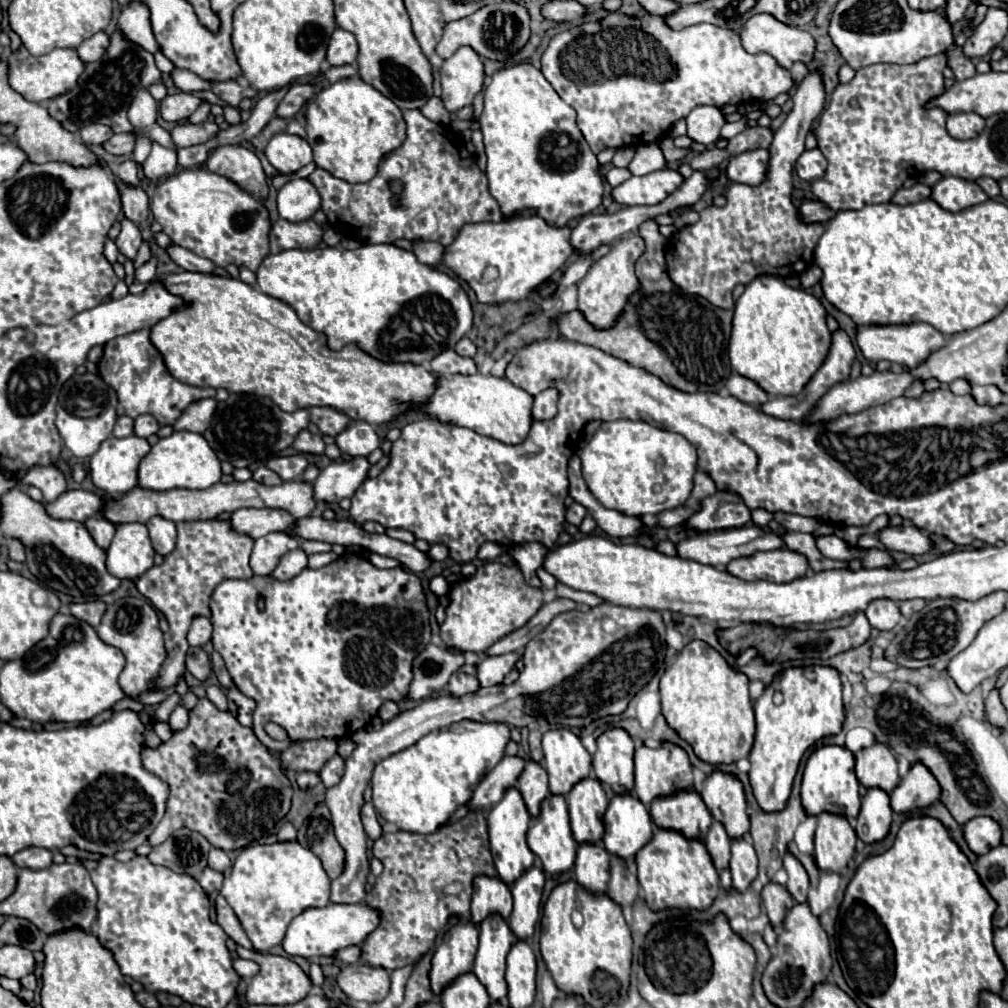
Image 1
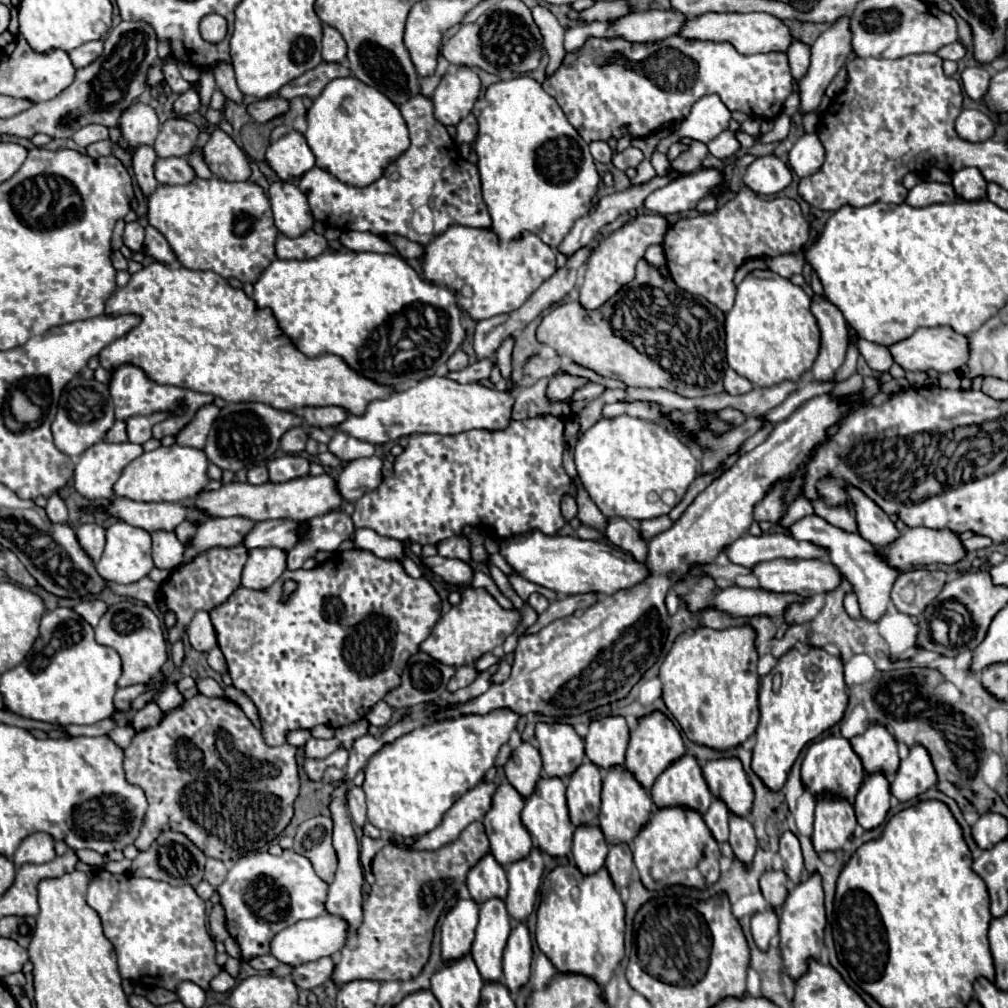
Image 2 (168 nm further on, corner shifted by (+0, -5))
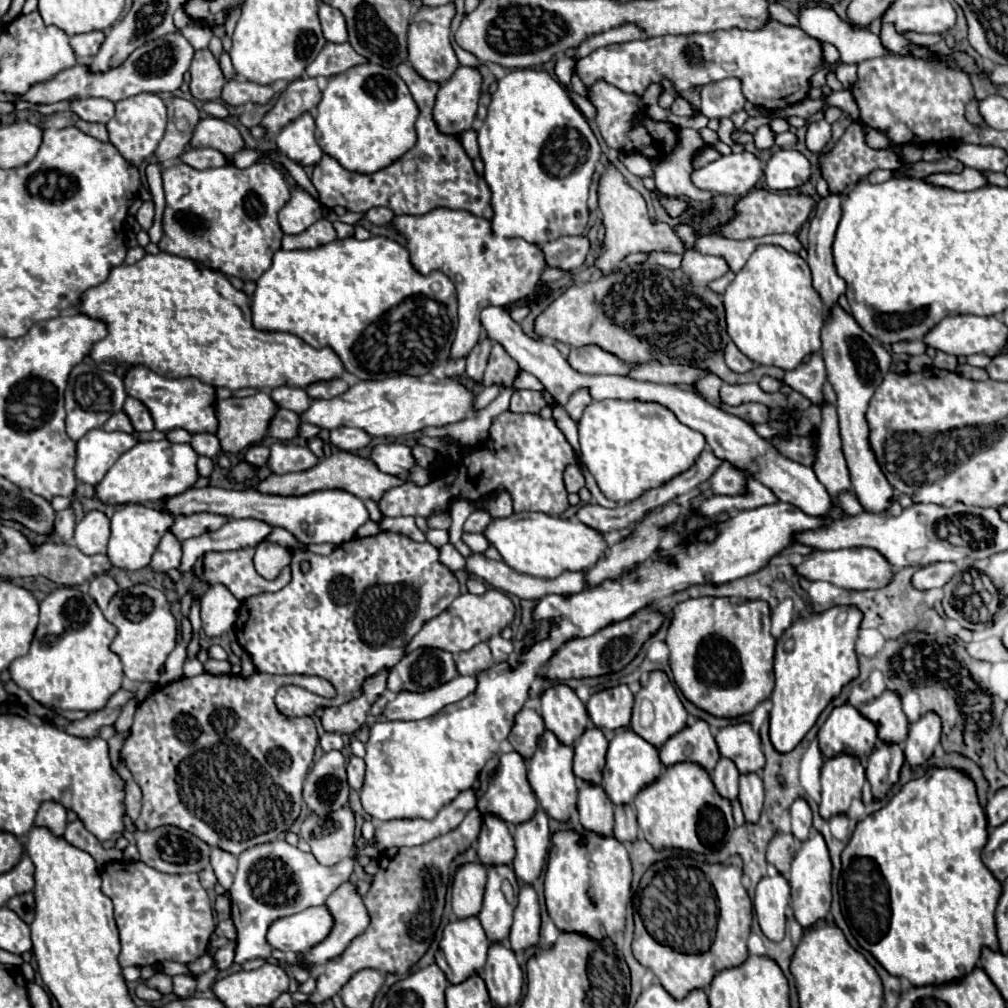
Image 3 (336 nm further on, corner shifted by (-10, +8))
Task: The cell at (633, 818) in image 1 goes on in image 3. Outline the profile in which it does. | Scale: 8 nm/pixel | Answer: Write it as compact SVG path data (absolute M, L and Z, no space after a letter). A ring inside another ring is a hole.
M631 726L619 728L611 732L609 740L609 750L607 750L607 764L603 768L603 788L607 790L609 798L613 804L623 804L631 802L635 794L655 778L655 774L661 774L663 764L659 760L659 752L653 744L643 740L639 734L631 730Z

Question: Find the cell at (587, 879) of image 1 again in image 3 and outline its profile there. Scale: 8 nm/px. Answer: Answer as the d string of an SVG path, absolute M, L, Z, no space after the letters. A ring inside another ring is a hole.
M581 782L579 784L577 808L579 808L581 824L587 830L595 830L597 834L611 834L611 826L613 826L613 802L609 800L607 792L599 784L591 784L591 782Z

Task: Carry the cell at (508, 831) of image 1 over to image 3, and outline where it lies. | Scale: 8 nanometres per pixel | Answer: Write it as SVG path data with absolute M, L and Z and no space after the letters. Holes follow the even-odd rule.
M511 750L507 754L499 754L499 764L495 768L495 774L489 778L487 792L477 800L477 810L481 814L495 814L515 826L515 822L525 822L527 818L531 818L531 814L535 814L537 806L539 806L537 798L527 782L527 770L525 770L523 756L515 750Z

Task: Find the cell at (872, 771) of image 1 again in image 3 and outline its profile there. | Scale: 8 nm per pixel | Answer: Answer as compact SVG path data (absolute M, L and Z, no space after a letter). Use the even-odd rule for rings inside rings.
M885 690L881 696L859 706L859 712L877 724L879 738L885 742L903 742L907 738L909 720L901 710L901 698L893 690Z

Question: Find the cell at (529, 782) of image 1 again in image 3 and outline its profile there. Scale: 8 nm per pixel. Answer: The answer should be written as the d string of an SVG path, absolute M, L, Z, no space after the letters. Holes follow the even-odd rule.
M523 706L515 716L515 724L509 734L509 742L519 754L529 758L531 750L535 750L535 738L539 738L539 734L543 734L543 730L545 730L545 722L539 716L539 712Z

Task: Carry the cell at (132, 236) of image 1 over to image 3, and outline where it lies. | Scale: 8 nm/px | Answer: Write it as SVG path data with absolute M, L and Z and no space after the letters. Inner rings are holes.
M147 200L147 202L143 202L143 206L139 208L135 218L137 218L137 222L141 224L143 230L149 230L151 224L153 224L153 216L155 216L155 206L153 206L151 200Z

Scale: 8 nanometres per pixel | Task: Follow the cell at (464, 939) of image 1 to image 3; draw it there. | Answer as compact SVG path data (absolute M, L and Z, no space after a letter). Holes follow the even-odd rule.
M467 862L461 864L459 870L455 872L453 878L453 912L457 918L469 918L469 916L477 916L479 914L479 906L483 904L483 886L487 882L487 868L481 862Z

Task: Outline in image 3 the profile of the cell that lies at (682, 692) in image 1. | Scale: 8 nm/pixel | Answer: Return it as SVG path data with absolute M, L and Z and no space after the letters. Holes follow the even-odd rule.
M701 596L679 602L673 608L665 642L671 650L669 664L673 680L685 698L721 718L749 714L759 702L767 700L775 682L775 638L771 636L769 616L771 610L765 600L733 602L731 598Z

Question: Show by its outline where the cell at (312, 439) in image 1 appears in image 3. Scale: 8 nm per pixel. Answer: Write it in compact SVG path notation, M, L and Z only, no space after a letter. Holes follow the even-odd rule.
M279 408L275 416L269 422L269 436L277 440L291 440L297 438L297 426L299 426L299 416L291 410Z

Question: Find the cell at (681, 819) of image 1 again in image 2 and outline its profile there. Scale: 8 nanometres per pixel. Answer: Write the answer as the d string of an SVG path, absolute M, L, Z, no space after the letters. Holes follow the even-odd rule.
M683 755L665 773L659 775L651 787L651 799L659 809L685 807L705 813L713 801L703 779L701 767L693 755Z

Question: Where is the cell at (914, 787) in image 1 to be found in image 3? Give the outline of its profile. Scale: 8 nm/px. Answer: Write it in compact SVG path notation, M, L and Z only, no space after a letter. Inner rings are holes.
M935 712L923 714L917 722L909 724L907 740L903 742L905 760L911 766L925 764L927 758L933 756L935 746L939 744L941 736L941 718Z

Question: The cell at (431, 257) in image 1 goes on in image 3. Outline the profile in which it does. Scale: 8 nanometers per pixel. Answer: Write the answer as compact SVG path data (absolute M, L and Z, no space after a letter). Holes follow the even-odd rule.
M371 208L365 212L365 218L377 226L391 226L393 212L387 208Z

